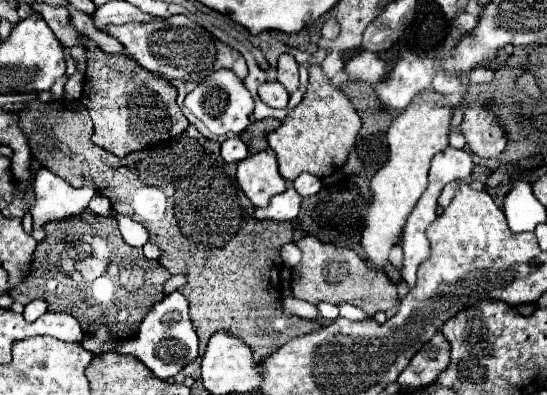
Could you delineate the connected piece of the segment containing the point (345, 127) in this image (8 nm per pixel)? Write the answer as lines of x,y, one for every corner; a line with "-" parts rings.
311,66
309,86
301,104
297,104
297,108
283,120
281,128
277,128
273,134
267,136
267,142
277,154
279,172
287,182
293,182
301,172
325,178
345,164
349,150
355,144
359,128
361,118
351,106
349,98
329,82
321,66

